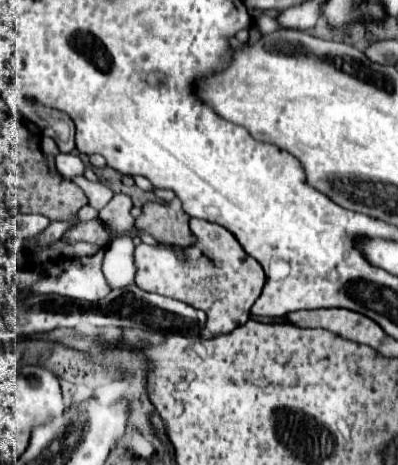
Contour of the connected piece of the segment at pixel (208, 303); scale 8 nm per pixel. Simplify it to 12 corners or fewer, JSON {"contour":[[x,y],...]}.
{"contour":[[191,218],[179,262],[137,246],[137,286],[209,314],[201,332],[249,320],[263,268],[223,226]]}

